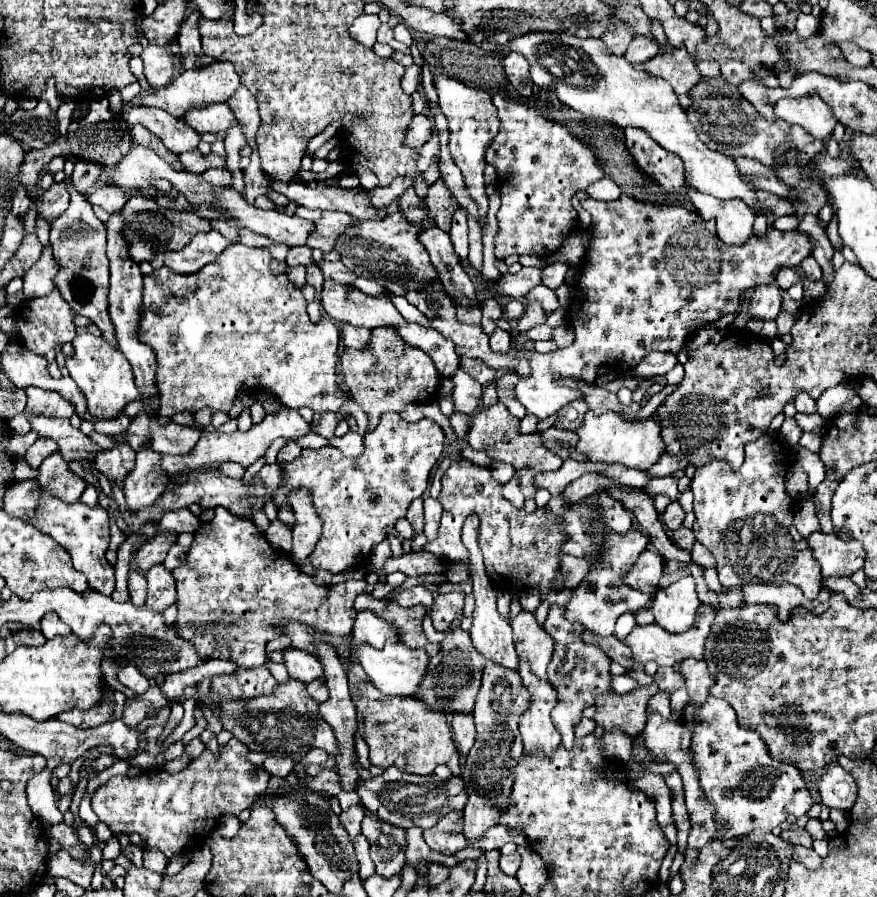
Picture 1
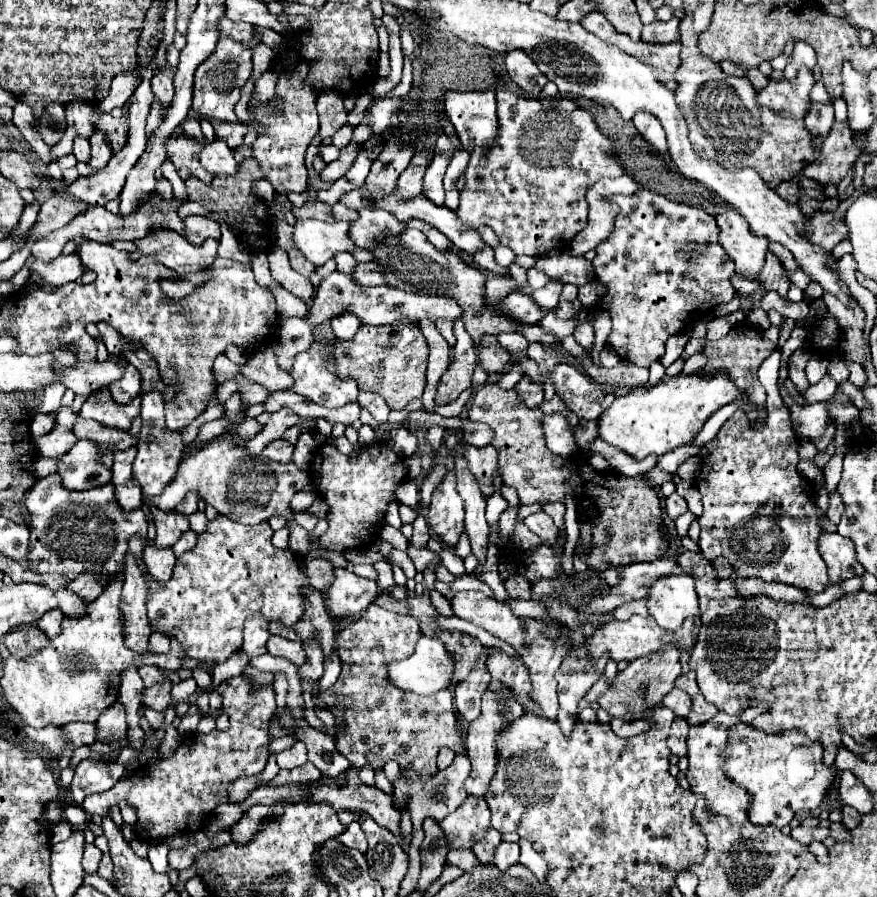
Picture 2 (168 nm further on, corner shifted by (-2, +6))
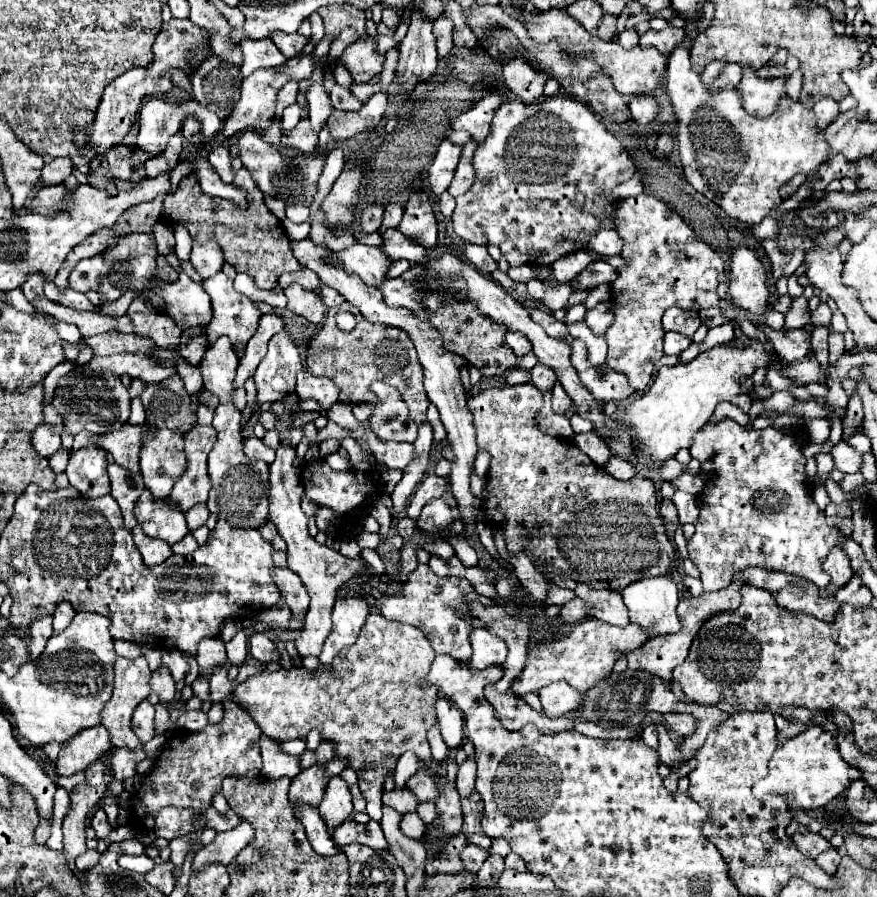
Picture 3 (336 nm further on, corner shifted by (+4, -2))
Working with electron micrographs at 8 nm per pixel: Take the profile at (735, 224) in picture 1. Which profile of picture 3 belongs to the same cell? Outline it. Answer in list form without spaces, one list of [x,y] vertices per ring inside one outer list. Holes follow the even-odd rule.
[[[733,248],[731,274],[729,274],[729,296],[737,308],[743,308],[755,316],[763,314],[769,306],[769,286],[765,266],[759,258],[743,248]]]

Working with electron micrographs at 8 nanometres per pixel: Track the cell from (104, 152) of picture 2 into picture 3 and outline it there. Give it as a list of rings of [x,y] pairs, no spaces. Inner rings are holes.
[[[171,18],[169,22],[163,22],[161,32],[157,34],[153,42],[153,62],[145,70],[131,70],[125,72],[123,76],[115,78],[109,88],[105,88],[95,122],[93,122],[93,144],[99,154],[103,154],[111,146],[119,146],[123,138],[127,136],[129,128],[137,120],[137,112],[141,110],[143,98],[149,96],[161,96],[161,98],[171,98],[173,94],[173,84],[171,84],[171,72],[181,70],[185,74],[193,74],[209,56],[213,56],[211,44],[209,44],[209,32],[191,20],[177,20]]]

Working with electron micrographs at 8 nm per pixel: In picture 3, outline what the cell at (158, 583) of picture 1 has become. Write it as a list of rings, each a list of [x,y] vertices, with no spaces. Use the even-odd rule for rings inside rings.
[[[137,526],[133,530],[133,538],[135,538],[135,544],[137,544],[137,550],[141,552],[143,556],[143,562],[147,566],[157,566],[157,564],[163,564],[173,552],[171,552],[171,546],[163,540],[149,540],[149,536],[143,534],[143,530]]]

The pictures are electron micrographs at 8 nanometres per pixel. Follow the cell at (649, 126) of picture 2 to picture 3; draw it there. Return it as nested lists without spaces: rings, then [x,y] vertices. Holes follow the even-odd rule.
[[[639,96],[639,98],[631,98],[629,100],[629,108],[633,114],[633,120],[641,126],[649,124],[655,120],[655,116],[659,114],[659,106],[655,102],[653,96]]]

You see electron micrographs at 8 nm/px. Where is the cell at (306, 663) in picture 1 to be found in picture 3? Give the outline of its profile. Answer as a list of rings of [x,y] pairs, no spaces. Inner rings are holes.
[[[265,632],[249,636],[249,654],[259,662],[279,662],[281,658],[273,640],[269,640],[269,634]]]

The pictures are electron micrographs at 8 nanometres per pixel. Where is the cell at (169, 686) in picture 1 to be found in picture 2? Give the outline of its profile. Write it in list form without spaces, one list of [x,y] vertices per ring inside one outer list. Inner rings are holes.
[[[163,680],[163,684],[155,684],[145,690],[145,706],[163,712],[167,706],[171,706],[171,680]]]

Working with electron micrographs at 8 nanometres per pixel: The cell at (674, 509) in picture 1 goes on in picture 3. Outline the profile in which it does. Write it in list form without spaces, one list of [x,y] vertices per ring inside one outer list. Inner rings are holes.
[[[663,500],[661,504],[659,504],[659,512],[661,512],[661,516],[665,518],[665,520],[669,520],[669,522],[677,522],[679,518],[677,518],[677,508],[675,508],[675,504],[671,502],[671,500]]]

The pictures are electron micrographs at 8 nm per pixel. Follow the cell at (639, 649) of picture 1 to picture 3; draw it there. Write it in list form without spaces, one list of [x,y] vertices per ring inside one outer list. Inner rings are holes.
[[[595,618],[583,620],[581,624],[575,626],[573,632],[569,632],[567,638],[553,640],[553,642],[547,640],[545,644],[537,644],[537,648],[529,648],[525,666],[523,666],[521,674],[515,678],[509,692],[519,698],[529,692],[539,694],[539,690],[543,686],[557,682],[557,680],[565,680],[575,690],[587,692],[589,688],[593,688],[597,682],[601,682],[603,678],[607,678],[611,674],[613,662],[619,656],[623,656],[629,650],[639,648],[645,640],[649,640],[649,634],[643,632],[637,624],[617,628],[617,626],[611,626],[611,624],[595,620]]]

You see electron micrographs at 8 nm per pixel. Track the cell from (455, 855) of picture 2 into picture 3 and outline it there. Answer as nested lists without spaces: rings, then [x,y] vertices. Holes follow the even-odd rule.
[[[467,844],[467,848],[465,848],[463,854],[461,854],[461,858],[463,858],[463,862],[465,862],[465,870],[469,870],[469,872],[473,872],[473,874],[479,872],[479,868],[481,868],[481,864],[487,860],[487,856],[489,856],[489,852],[485,852],[483,848],[477,848],[477,846],[473,846],[473,844]]]

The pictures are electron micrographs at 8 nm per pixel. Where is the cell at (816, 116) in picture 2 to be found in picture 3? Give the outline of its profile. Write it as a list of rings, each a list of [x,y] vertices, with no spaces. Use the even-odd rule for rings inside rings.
[[[823,98],[813,106],[817,114],[817,126],[819,130],[825,130],[837,116],[839,116],[839,104],[833,98]]]

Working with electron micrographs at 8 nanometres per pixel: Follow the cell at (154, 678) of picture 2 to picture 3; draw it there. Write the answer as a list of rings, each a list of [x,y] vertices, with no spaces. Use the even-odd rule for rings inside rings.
[[[163,664],[163,672],[157,670],[153,672],[153,678],[151,678],[151,690],[161,698],[161,702],[171,702],[175,700],[175,680],[169,672],[169,668]]]

